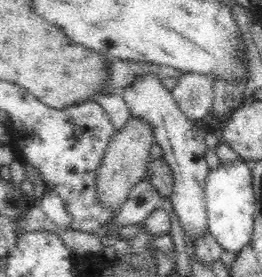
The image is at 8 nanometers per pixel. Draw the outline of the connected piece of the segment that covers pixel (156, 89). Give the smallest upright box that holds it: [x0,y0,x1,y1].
[120,73,210,240]

